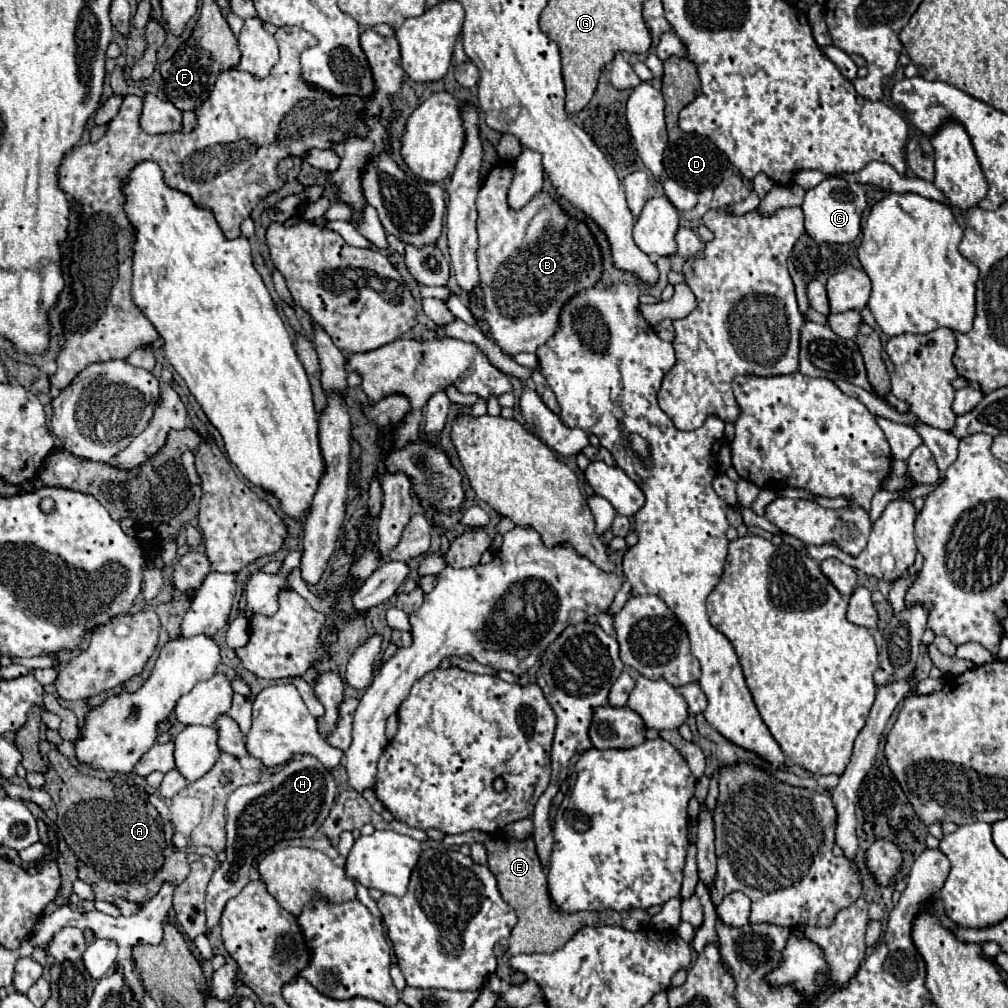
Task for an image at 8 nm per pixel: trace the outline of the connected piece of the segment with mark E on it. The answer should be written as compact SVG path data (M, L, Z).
M498 834L498 836L486 836L484 846L488 850L488 868L498 880L498 888L502 898L516 910L518 924L512 930L510 936L510 954L532 954L532 952L554 952L562 948L582 926L624 926L630 930L640 930L650 924L650 914L646 910L630 910L630 912L616 912L616 910L602 910L602 912L558 912L548 896L548 880L546 870L540 862L540 856L536 852L534 836L530 834L524 840L516 840L512 836Z

